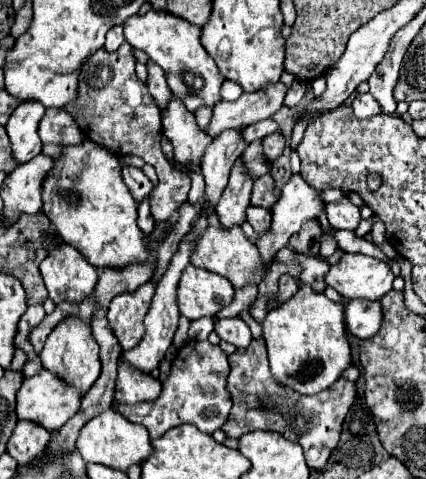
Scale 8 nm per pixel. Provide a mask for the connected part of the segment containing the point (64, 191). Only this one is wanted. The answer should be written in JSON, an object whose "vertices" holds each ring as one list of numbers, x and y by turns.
{"vertices":[[84,138,84,144,62,148,52,172,42,184,42,210,58,236,74,246,96,268,122,268,144,262,148,256,146,238,136,224,136,202,122,180,122,164,116,154]]}

